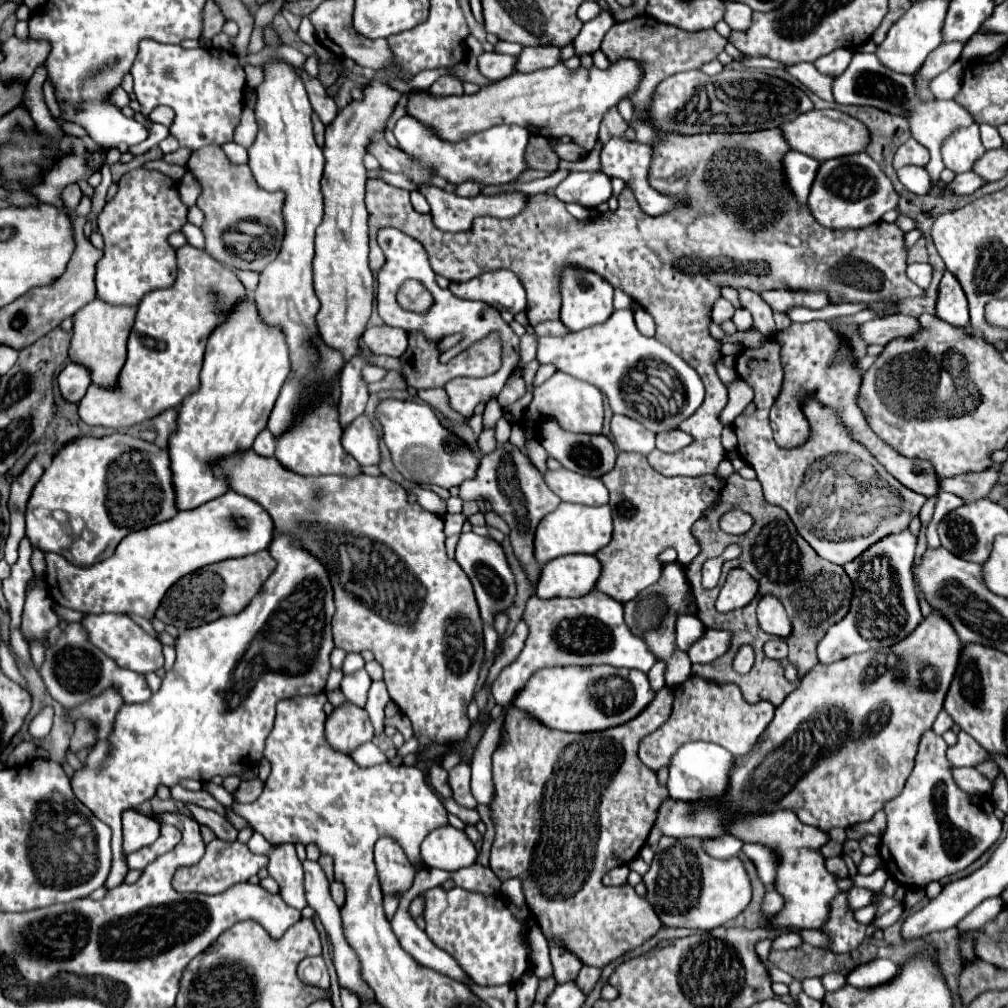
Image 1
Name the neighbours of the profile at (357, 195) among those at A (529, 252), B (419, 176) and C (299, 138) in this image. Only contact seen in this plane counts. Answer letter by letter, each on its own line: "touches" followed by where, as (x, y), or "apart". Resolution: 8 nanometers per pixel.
A: touches (368, 228)
B: touches (371, 136)
C: touches (314, 244)

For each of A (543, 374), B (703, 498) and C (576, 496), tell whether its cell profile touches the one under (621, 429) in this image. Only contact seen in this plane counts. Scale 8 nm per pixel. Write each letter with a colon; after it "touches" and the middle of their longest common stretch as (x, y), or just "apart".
A: apart
B: touches (632, 452)
C: apart

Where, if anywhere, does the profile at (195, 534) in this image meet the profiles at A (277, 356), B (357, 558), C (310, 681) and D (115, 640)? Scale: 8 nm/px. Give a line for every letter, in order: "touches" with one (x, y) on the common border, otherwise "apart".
A: touches (205, 502)
B: touches (259, 505)
C: touches (271, 540)
D: touches (107, 612)

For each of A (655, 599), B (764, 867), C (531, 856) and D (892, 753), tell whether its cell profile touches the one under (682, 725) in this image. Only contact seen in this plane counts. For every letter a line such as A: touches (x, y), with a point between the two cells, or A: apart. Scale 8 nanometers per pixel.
A: touches (681, 682)
B: apart
C: touches (651, 733)
D: touches (759, 736)

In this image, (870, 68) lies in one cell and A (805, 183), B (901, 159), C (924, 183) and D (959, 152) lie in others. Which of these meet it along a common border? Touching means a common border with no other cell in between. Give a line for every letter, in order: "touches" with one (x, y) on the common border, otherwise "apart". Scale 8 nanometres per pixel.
A: apart
B: touches (925, 147)
C: touches (929, 174)
D: touches (947, 138)

